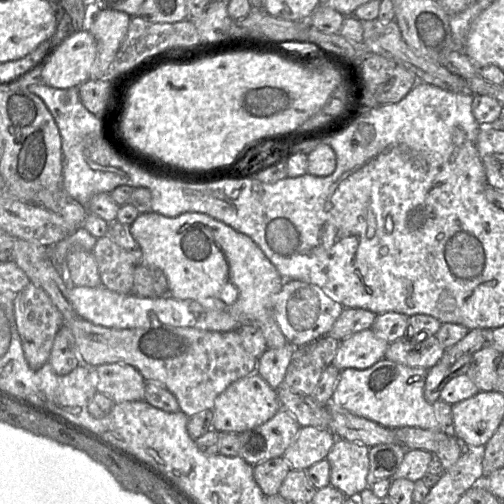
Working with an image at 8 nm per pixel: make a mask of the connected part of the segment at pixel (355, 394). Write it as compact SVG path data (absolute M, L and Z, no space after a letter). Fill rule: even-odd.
M386 358L367 369L347 368L341 371L330 402L387 428L416 427L441 431L434 405L424 398L427 372Z

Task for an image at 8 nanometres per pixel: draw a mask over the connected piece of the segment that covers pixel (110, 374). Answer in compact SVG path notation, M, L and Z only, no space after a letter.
M104 363L95 369L97 391L111 397L115 403L144 400L146 380L132 365Z

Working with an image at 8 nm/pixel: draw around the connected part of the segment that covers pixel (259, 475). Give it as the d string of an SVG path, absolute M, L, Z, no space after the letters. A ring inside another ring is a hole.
M283 456L270 458L253 466L253 476L265 496L276 495L291 469Z

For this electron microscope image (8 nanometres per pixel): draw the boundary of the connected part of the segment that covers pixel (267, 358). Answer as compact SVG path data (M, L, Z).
M290 343L280 348L267 348L257 359L256 372L276 391L284 382L294 349Z

